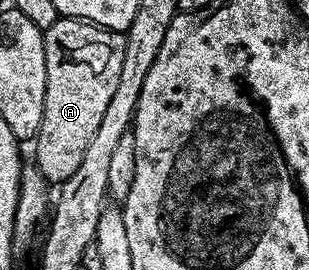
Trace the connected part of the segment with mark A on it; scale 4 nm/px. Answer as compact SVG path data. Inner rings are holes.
M60 16L48 30L43 31L45 48L45 108L41 128L33 139L35 158L33 165L43 173L48 184L62 184L81 168L81 159L85 157L85 148L97 132L101 120L105 117L105 108L121 80L121 63L125 60L126 37L120 31L107 30L104 26L95 26L82 18L64 18Z

